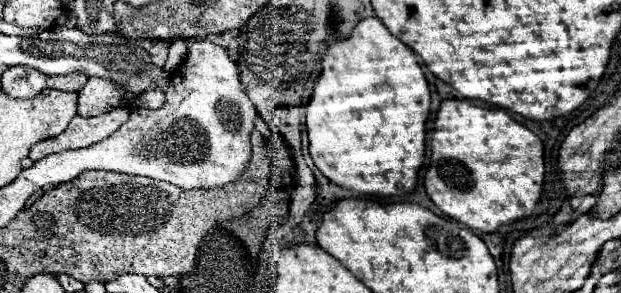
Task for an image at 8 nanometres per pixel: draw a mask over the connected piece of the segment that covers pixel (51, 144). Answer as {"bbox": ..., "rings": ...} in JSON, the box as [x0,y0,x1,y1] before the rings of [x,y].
{"bbox":[29,108,129,162],"rings":[[[111,108],[109,112],[93,118],[75,116],[65,132],[35,144],[29,152],[29,158],[37,162],[55,152],[77,150],[77,148],[97,144],[105,140],[109,134],[113,134],[121,124],[125,124],[125,120],[129,120],[129,108]]]}

